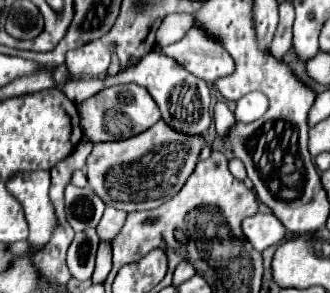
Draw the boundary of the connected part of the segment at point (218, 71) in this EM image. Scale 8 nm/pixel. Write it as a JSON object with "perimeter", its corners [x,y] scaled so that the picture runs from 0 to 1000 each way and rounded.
{"perimeter":[[[585,85],[542,147],[476,167],[567,229],[585,256],[621,270],[633,290],[645,290],[652,270],[670,270],[670,256],[700,256],[700,242],[712,242],[712,208],[688,188],[664,133],[603,85]]]}

